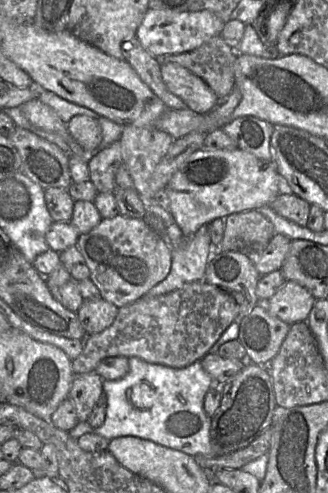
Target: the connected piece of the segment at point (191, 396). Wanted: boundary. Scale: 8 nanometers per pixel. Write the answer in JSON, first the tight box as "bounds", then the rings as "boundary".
{"bounds":[69,357,214,456],"boundary":[[[138,357],[128,358],[129,371],[119,380],[103,380],[103,394],[107,401],[104,422],[98,427],[91,427],[88,422],[80,422],[69,430],[71,437],[77,439],[87,433],[95,433],[108,440],[120,436],[135,436],[152,441],[161,446],[181,451],[189,456],[213,456],[210,444],[211,417],[203,409],[206,393],[213,387],[214,380],[203,369],[201,360],[184,368],[172,368],[161,364],[148,363]]]}

